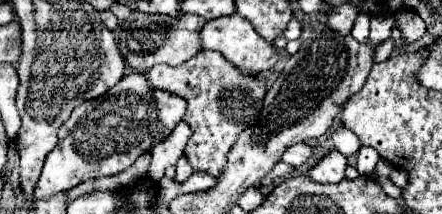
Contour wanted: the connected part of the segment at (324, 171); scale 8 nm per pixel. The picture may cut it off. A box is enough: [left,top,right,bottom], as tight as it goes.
[309,150,347,184]

